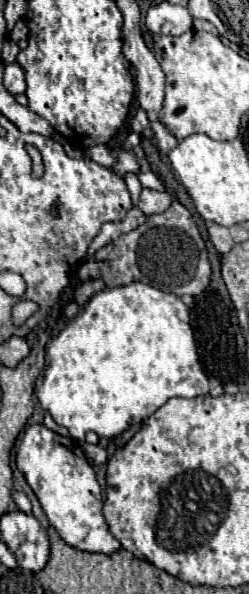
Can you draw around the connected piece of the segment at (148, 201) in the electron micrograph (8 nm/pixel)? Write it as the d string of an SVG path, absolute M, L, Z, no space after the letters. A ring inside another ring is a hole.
M143 188L141 192L141 198L137 202L137 208L145 214L145 216L151 216L151 214L161 214L165 212L169 206L171 206L171 196L167 192L155 192L155 190L149 190L149 188Z

